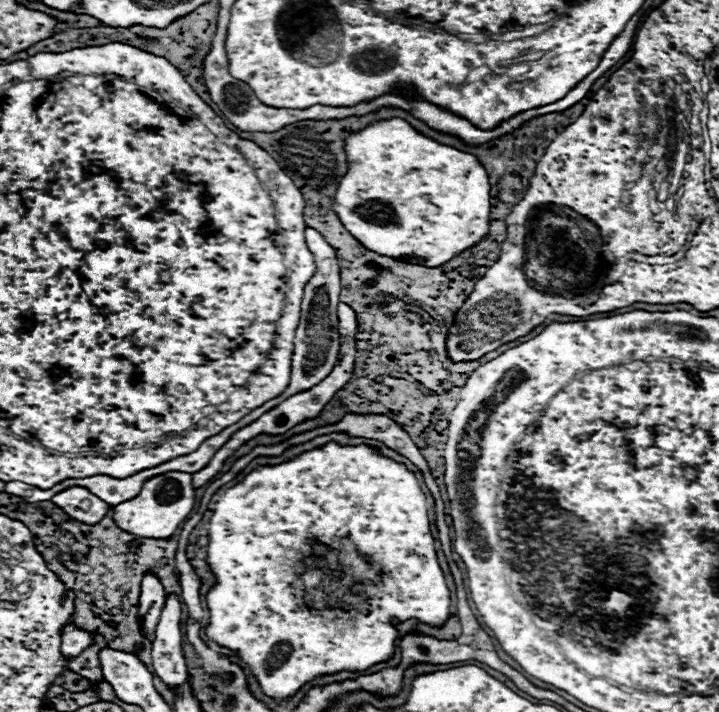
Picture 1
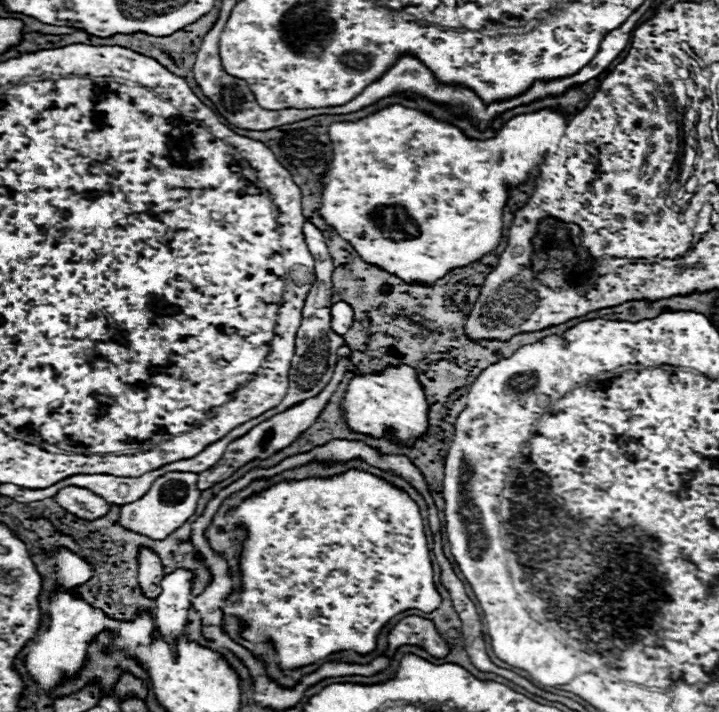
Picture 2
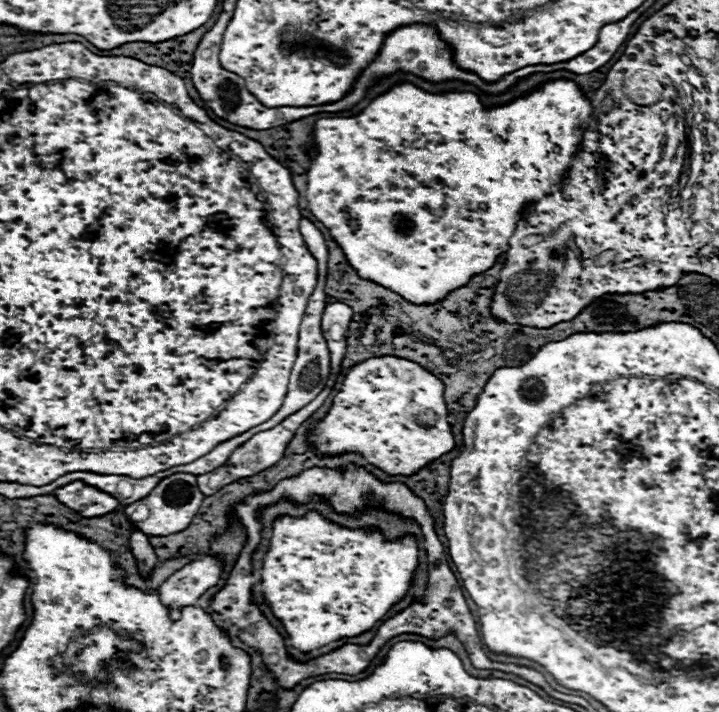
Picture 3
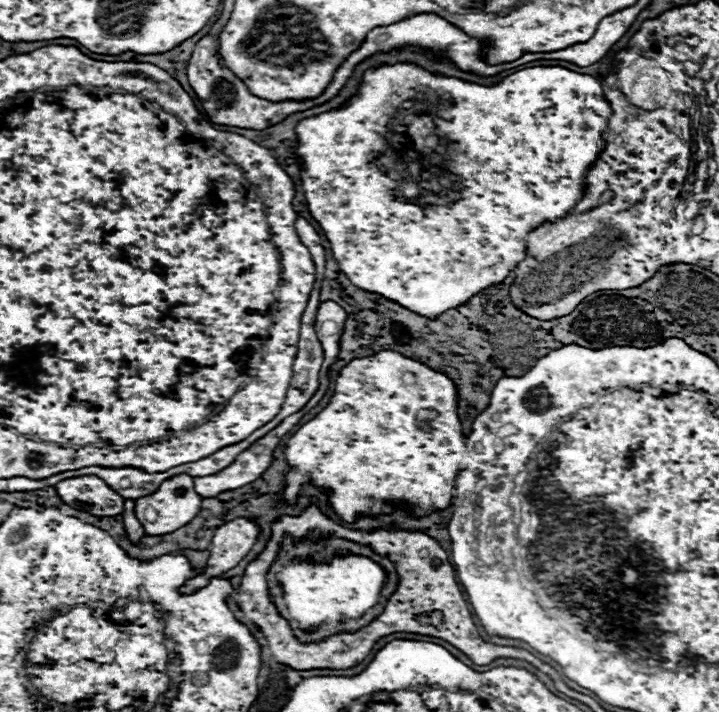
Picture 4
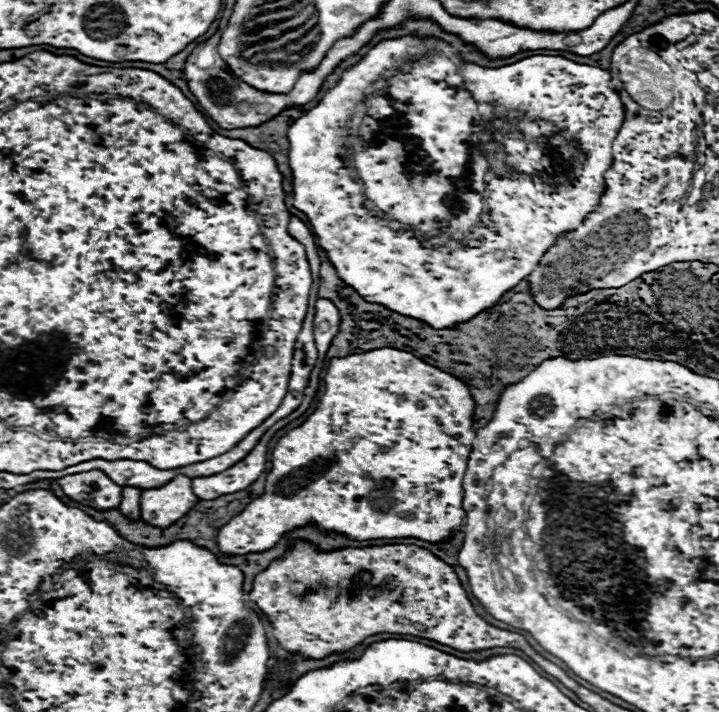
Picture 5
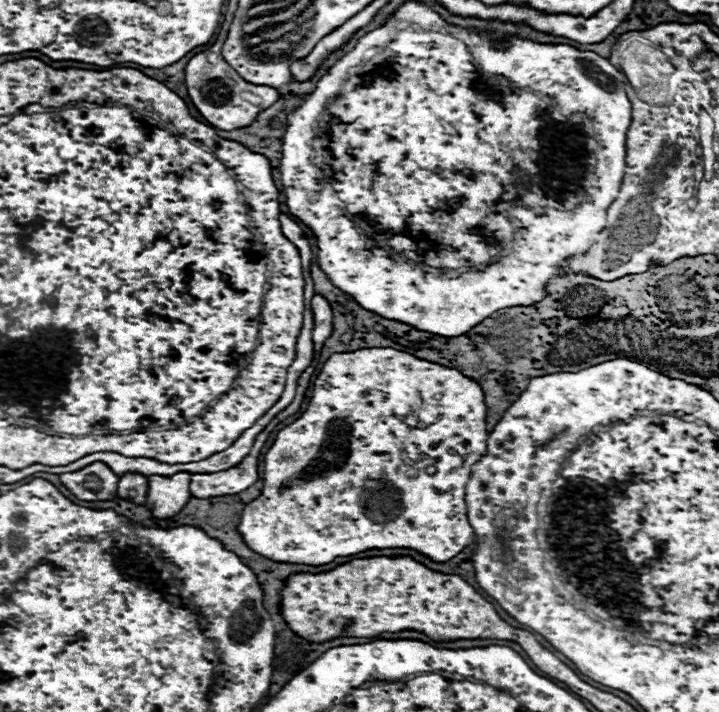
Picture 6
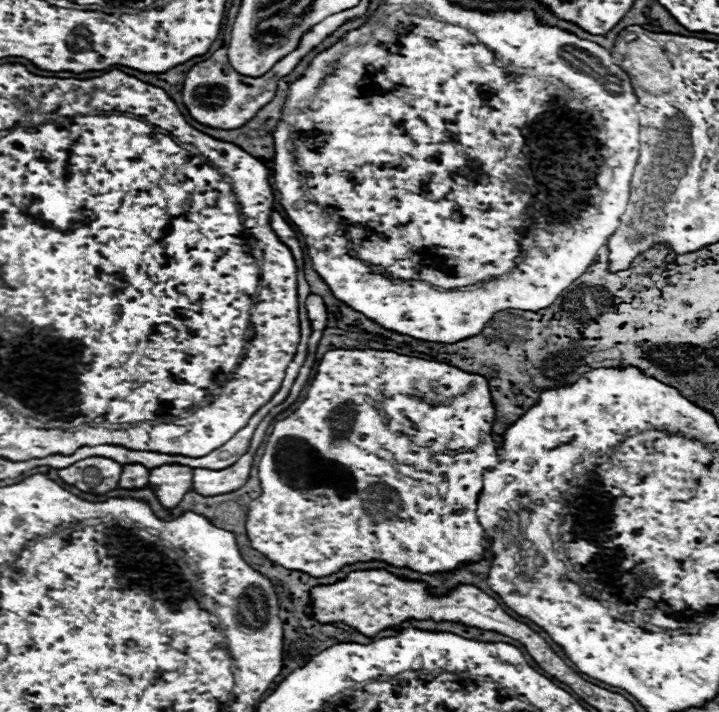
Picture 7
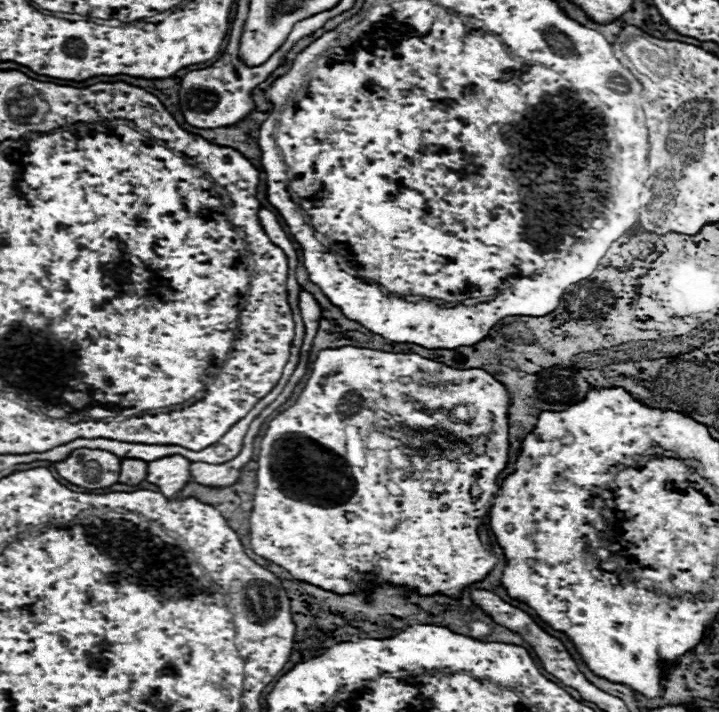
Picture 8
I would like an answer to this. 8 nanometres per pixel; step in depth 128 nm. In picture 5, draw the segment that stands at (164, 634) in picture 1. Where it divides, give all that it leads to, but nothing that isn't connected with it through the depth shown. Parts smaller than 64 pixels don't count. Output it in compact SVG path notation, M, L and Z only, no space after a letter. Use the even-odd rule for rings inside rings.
M396 348L332 358L324 382L326 390L318 408L272 450L272 470L266 478L264 496L220 528L216 536L220 552L228 556L264 552L284 532L308 522L316 522L322 530L340 532L350 540L420 538L440 542L452 530L460 530L464 516L462 476L476 436L472 428L474 400L468 386Z

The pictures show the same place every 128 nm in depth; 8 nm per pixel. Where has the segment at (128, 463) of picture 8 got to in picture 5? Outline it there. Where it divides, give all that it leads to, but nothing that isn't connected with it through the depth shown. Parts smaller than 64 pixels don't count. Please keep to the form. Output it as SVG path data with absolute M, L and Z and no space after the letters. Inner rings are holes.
M124 488L124 492L122 492L120 512L130 520L140 518L140 494L142 492L136 492L136 488Z

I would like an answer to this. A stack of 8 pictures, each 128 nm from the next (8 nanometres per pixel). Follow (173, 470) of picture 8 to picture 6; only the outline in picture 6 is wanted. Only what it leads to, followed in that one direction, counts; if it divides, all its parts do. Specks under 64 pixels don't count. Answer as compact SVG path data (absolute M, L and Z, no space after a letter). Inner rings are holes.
M178 472L176 476L170 478L152 476L152 480L148 480L146 492L146 506L152 512L152 516L160 520L176 516L180 508L184 508L186 502L192 498L188 486L190 486L188 472Z

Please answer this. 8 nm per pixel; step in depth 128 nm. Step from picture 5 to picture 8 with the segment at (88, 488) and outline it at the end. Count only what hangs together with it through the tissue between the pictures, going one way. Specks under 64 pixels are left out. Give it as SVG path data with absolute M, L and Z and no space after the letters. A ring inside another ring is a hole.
M80 448L74 450L66 460L56 464L58 474L82 488L108 488L118 482L120 458L110 452Z

